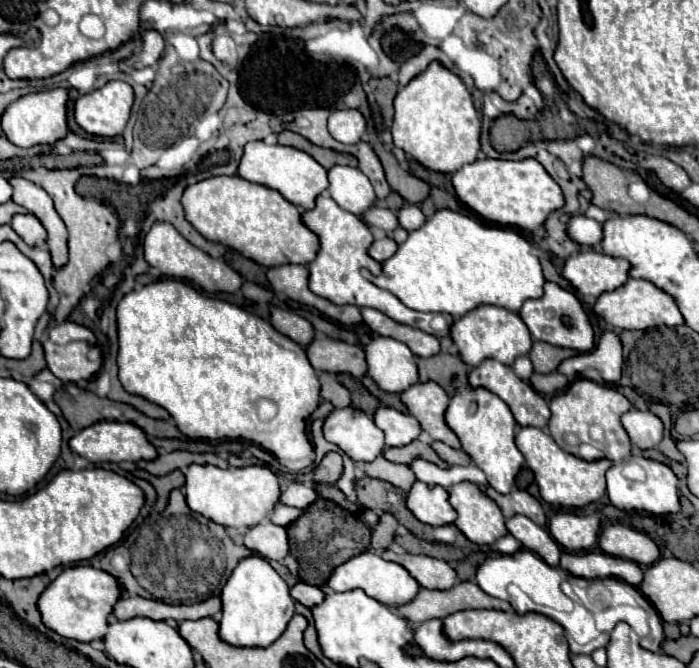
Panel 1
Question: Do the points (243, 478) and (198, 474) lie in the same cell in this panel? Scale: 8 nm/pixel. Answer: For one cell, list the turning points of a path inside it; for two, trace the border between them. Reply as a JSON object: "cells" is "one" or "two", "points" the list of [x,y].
{"cells":"one","points":[[219,493]]}

